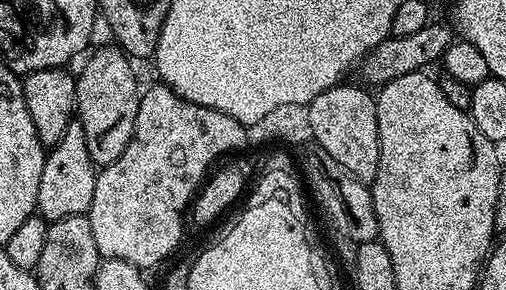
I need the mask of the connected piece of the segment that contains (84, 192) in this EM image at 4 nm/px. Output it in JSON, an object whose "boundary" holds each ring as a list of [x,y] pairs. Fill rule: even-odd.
{"boundary":[[[73,121],[62,133],[62,141],[53,145],[44,156],[42,181],[38,181],[38,201],[36,209],[45,219],[61,219],[75,215],[87,215],[94,201],[94,185],[98,168],[86,149],[86,133],[82,133],[79,121]]]}

